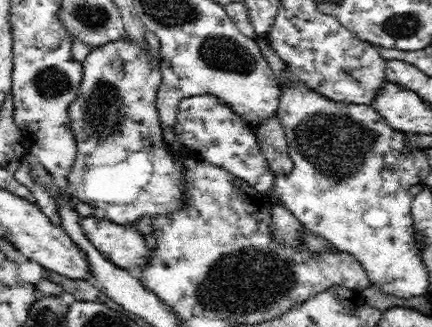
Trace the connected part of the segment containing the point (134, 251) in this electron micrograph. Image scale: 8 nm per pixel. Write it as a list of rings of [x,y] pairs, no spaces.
[[[93,215],[80,218],[80,223],[86,238],[96,246],[96,249],[104,257],[107,257],[108,260],[119,268],[124,268],[128,271],[134,269],[142,270],[142,267],[150,259],[152,249],[149,249],[145,240],[146,237],[136,229],[136,226],[130,224],[118,225],[107,218],[97,218]]]

